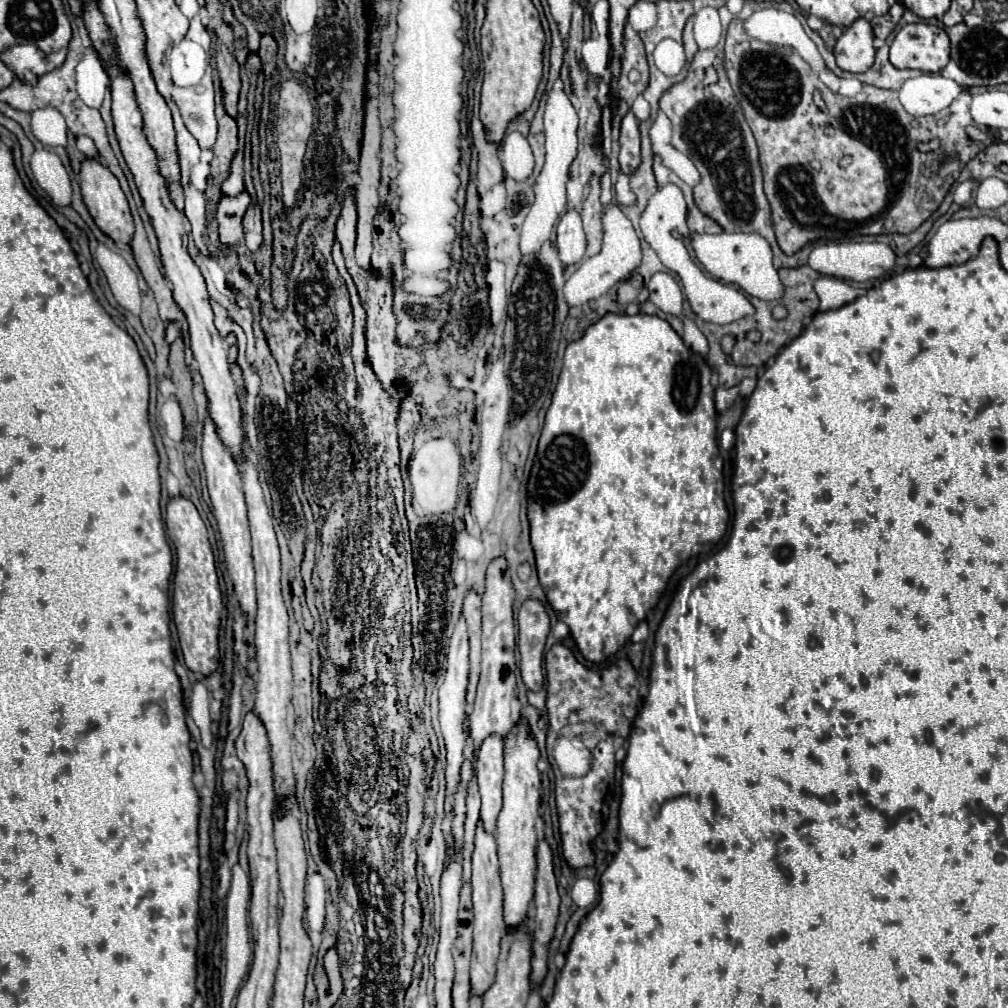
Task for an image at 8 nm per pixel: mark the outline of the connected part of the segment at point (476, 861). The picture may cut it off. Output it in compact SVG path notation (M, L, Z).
M482 822L476 828L476 850L472 854L472 898L474 898L474 952L470 964L470 994L484 996L494 984L496 960L500 952L500 940L506 932L502 918L502 886L500 886L500 864L496 854L496 840L486 834Z

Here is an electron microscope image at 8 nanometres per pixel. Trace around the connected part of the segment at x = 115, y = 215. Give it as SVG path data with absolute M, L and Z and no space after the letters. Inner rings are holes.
M88 158L80 164L80 188L82 188L82 198L94 218L94 222L98 224L98 228L108 234L114 242L130 242L132 234L134 234L134 222L132 222L132 214L128 208L128 200L116 180L116 176L112 176L112 172L108 172L108 168L100 162L100 158Z

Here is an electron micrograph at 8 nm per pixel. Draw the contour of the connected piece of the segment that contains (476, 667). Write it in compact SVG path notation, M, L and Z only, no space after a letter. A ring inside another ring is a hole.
M468 592L464 598L464 620L468 624L470 636L470 680L466 692L466 704L472 706L476 696L476 684L480 674L480 596L476 592Z

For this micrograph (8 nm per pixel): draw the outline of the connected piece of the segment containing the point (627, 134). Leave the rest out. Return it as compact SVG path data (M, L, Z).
M632 110L626 112L620 126L620 166L624 174L632 174L640 166L640 132Z

